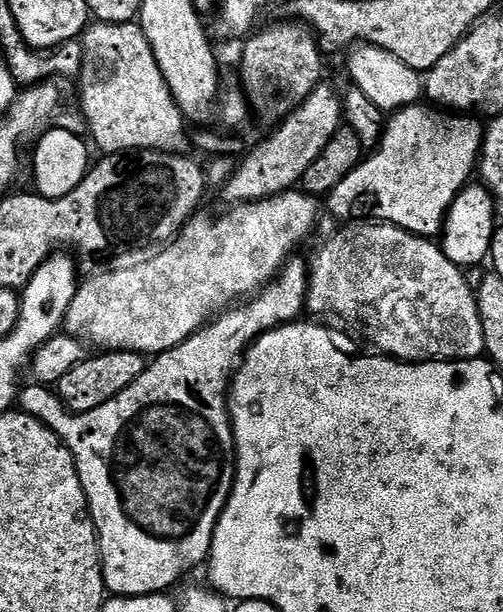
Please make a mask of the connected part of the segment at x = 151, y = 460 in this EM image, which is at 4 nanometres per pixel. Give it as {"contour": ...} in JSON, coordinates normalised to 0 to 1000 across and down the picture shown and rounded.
{"contour":[[[573,423],[555,441],[553,451],[537,464],[525,464],[513,477],[505,479],[481,500],[461,500],[449,510],[427,518],[417,529],[396,538],[394,542],[350,565],[342,575],[318,575],[294,593],[290,605],[233,650],[209,657],[209,663],[193,663],[175,673],[145,673],[135,670],[125,655],[99,632],[56,626],[40,639],[34,660],[54,678],[80,686],[97,703],[105,703],[125,719],[125,727],[141,737],[153,761],[153,775],[161,781],[161,794],[173,809],[173,824],[181,830],[181,850],[189,856],[189,871],[197,876],[197,912],[205,917],[205,951],[215,969],[229,974],[306,974],[330,969],[370,935],[380,935],[396,920],[410,917],[419,907],[419,891],[427,886],[427,861],[467,796],[467,706],[459,701],[459,676],[455,672],[455,629],[487,587],[487,577],[509,554],[525,542],[553,536],[557,529],[577,529],[604,515],[610,500],[610,453],[614,431],[608,423]]]}

